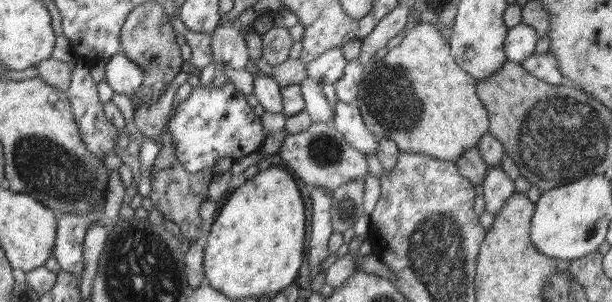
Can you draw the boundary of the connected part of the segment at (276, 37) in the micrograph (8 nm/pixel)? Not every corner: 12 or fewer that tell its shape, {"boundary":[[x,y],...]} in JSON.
{"boundary":[[287,27],[262,34],[266,70],[288,59],[294,44]]}

